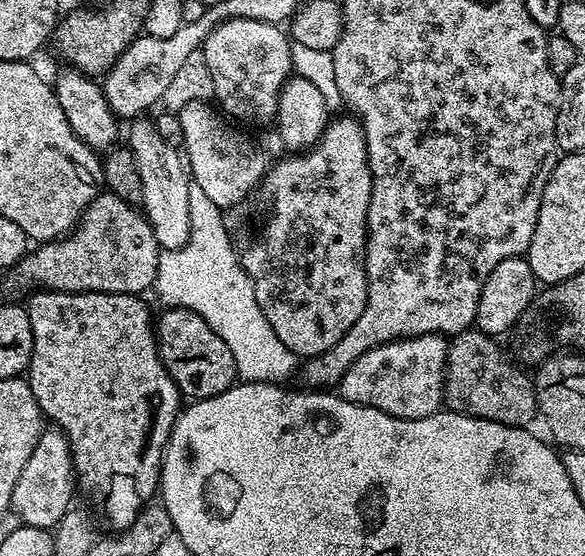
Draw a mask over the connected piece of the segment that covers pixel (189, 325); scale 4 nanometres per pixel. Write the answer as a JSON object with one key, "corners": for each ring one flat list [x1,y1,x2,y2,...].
{"corners":[[167,308,160,316,158,313,154,329,161,362,188,401,213,398,235,387,237,377,233,354,229,346,225,346,225,342,213,334,213,326,209,326,201,314,193,314,193,310,184,308]]}

